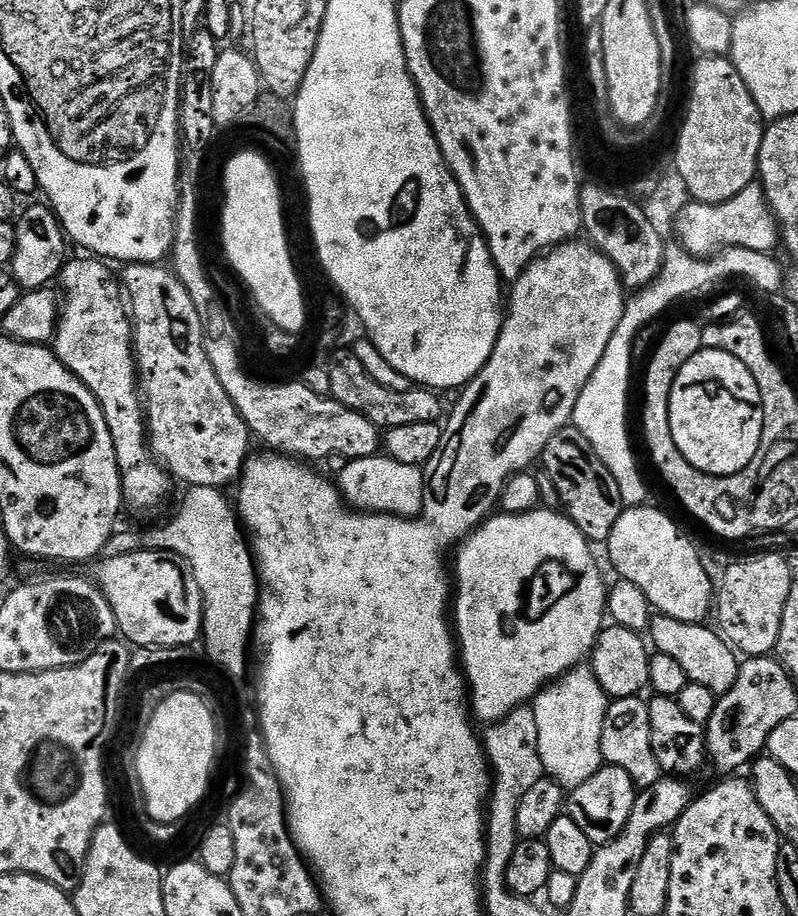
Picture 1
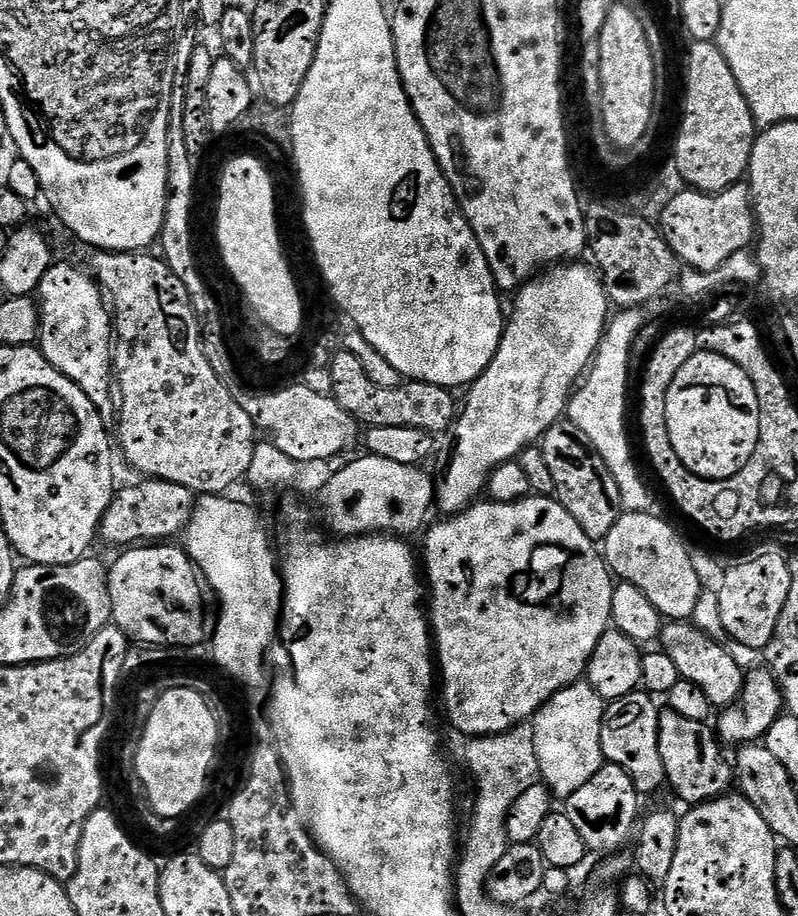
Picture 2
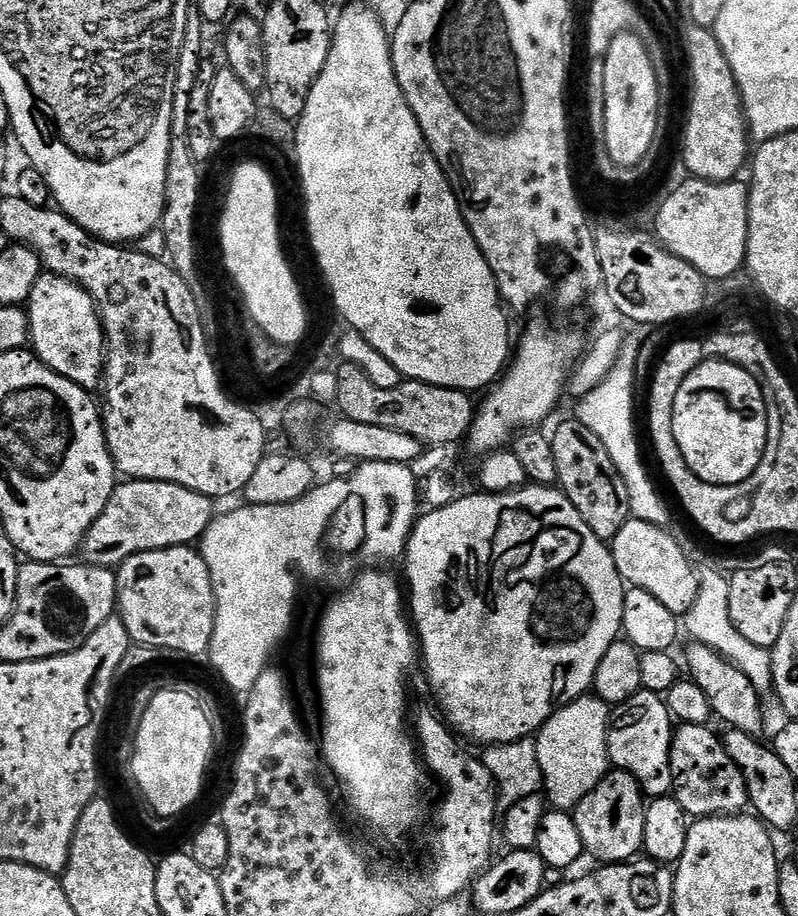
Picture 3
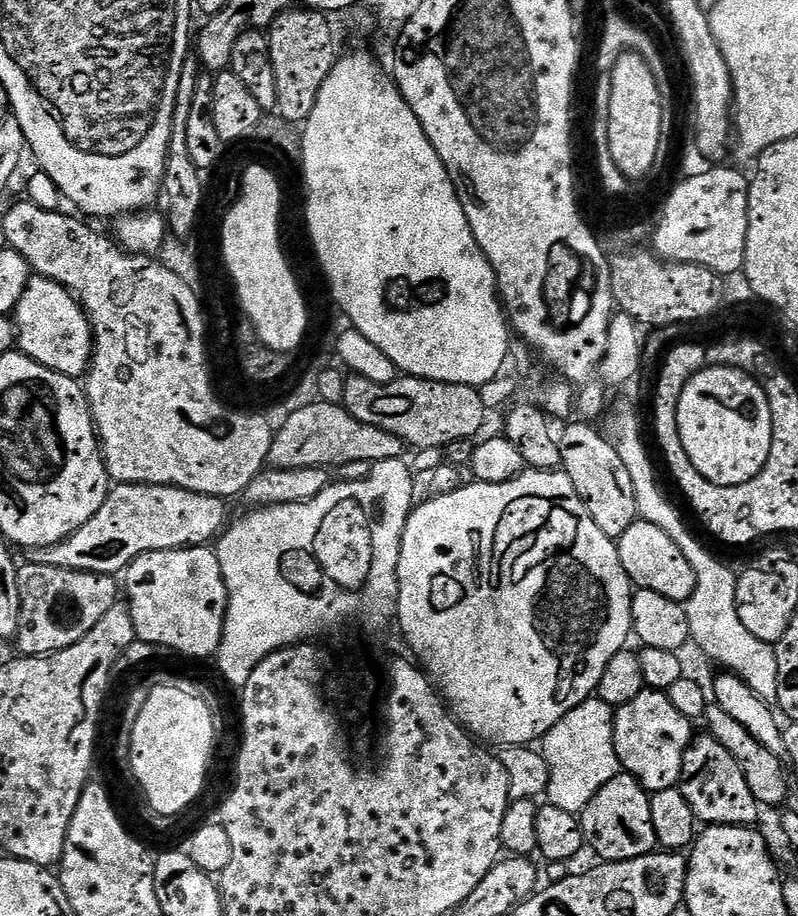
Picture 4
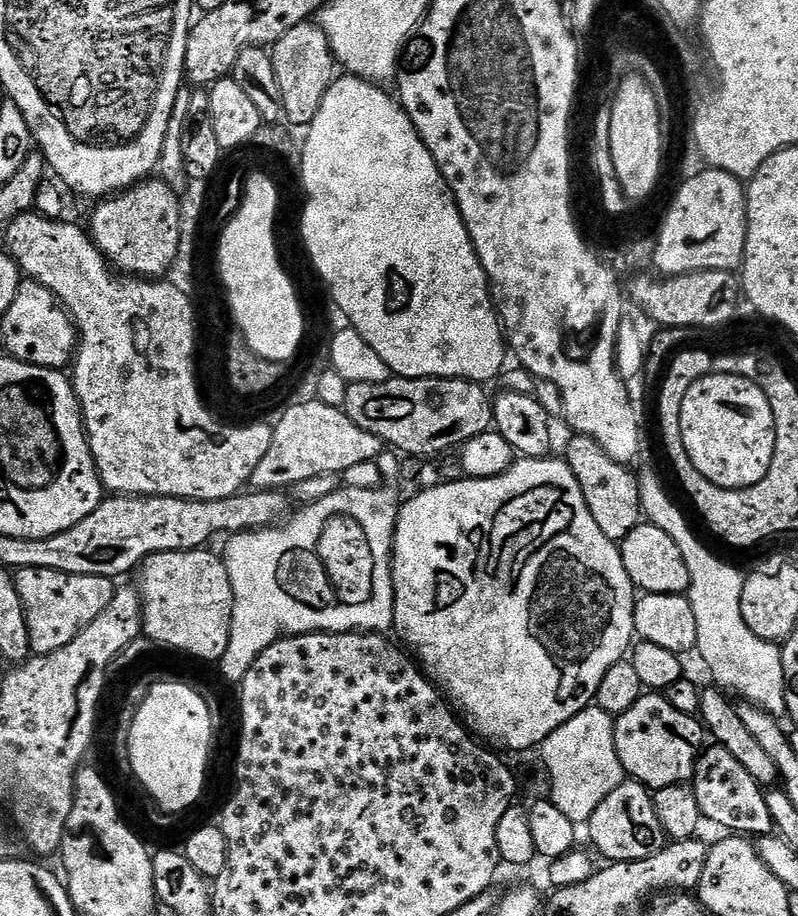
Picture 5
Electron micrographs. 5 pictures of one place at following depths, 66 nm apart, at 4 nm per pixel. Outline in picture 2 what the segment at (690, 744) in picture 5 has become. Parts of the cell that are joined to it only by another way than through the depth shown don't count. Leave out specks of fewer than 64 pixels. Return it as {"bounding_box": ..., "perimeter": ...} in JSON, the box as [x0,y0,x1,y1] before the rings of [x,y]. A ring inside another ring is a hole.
{"bounding_box":[602,690,666,798],"perimeter":[[[637,690],[623,696],[621,700],[611,701],[605,707],[602,722],[602,750],[605,761],[622,766],[622,770],[630,774],[636,791],[644,798],[648,798],[651,792],[658,791],[660,787],[664,788],[666,784],[662,753],[659,749],[662,708],[655,703],[659,704],[649,693]]]}

